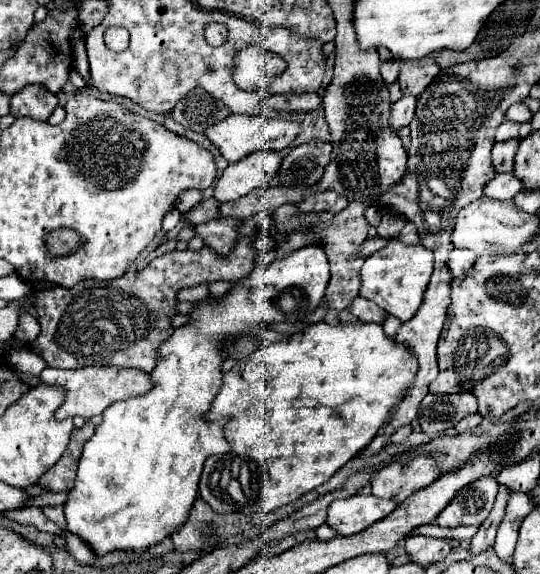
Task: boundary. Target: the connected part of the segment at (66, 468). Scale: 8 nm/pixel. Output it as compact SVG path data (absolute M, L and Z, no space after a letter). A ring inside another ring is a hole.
M85 423L81 429L73 429L71 433L71 441L67 451L63 453L63 457L59 459L59 463L55 467L51 467L41 479L39 485L51 489L51 491L63 491L63 489L71 489L75 475L77 475L77 461L81 457L83 445L85 441L93 435L93 425Z

